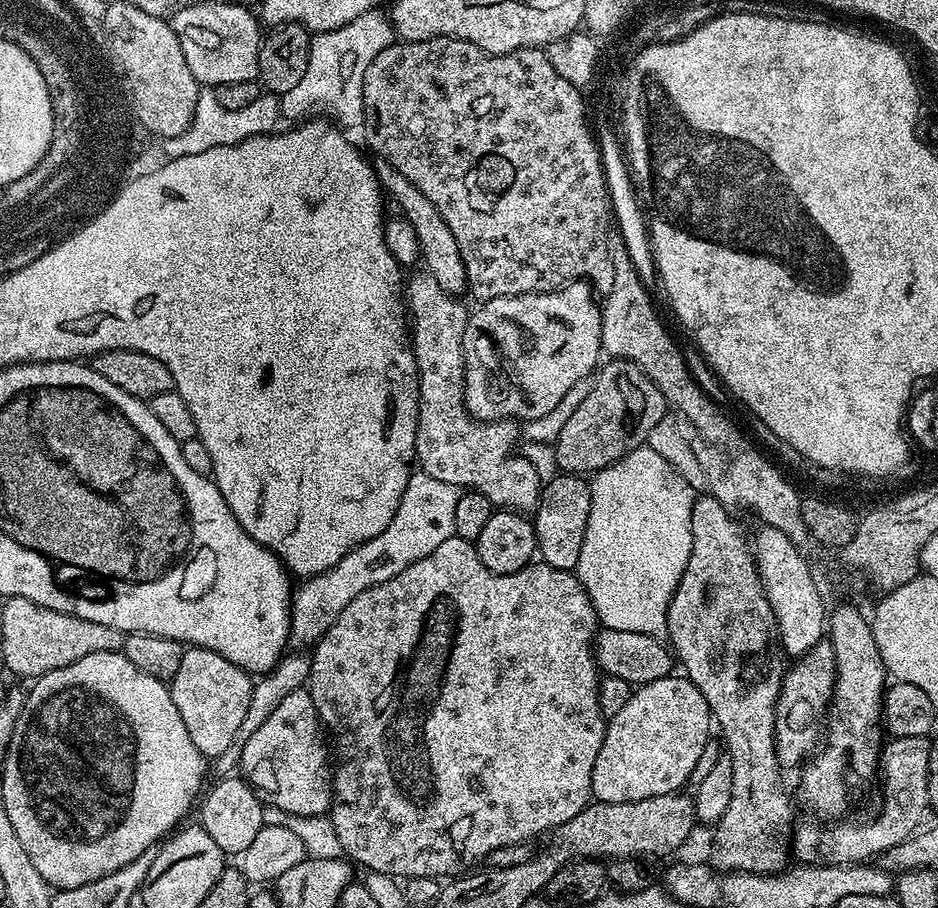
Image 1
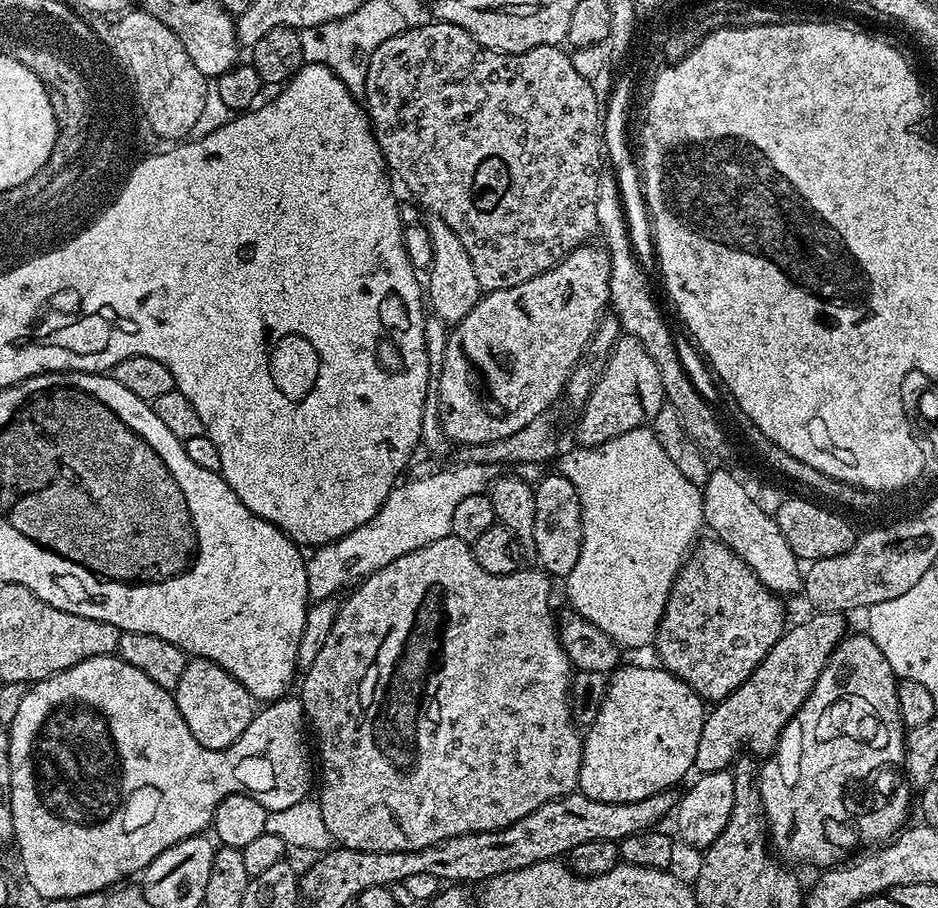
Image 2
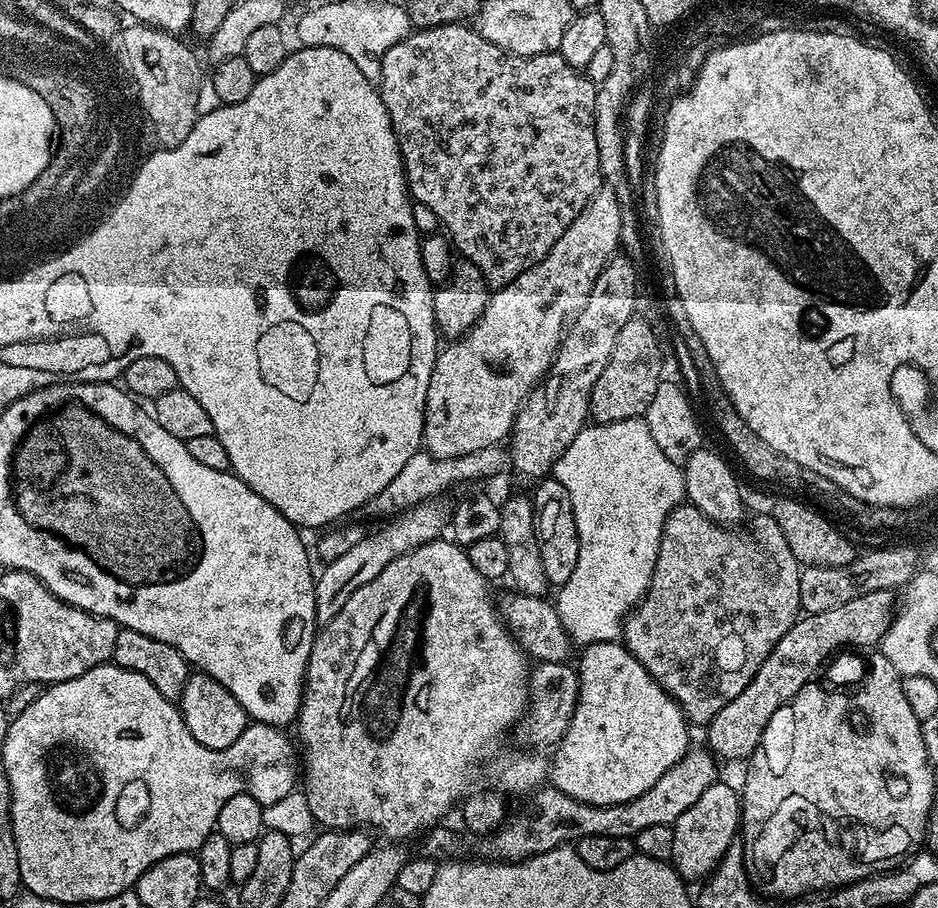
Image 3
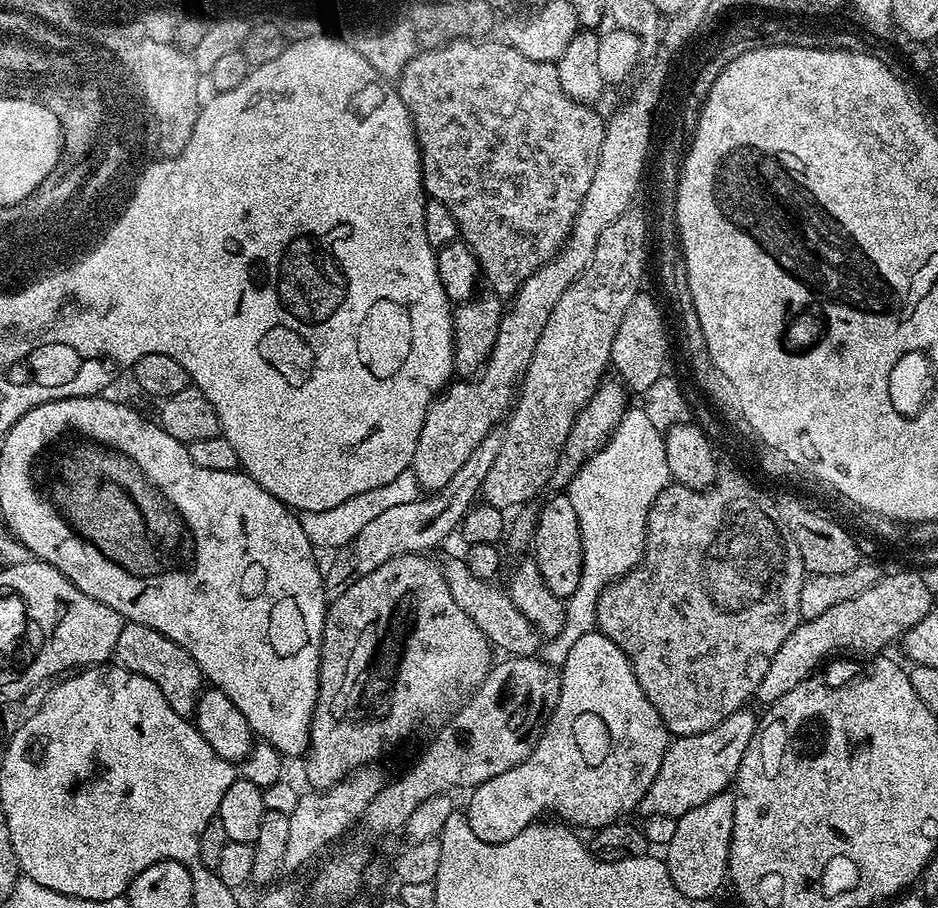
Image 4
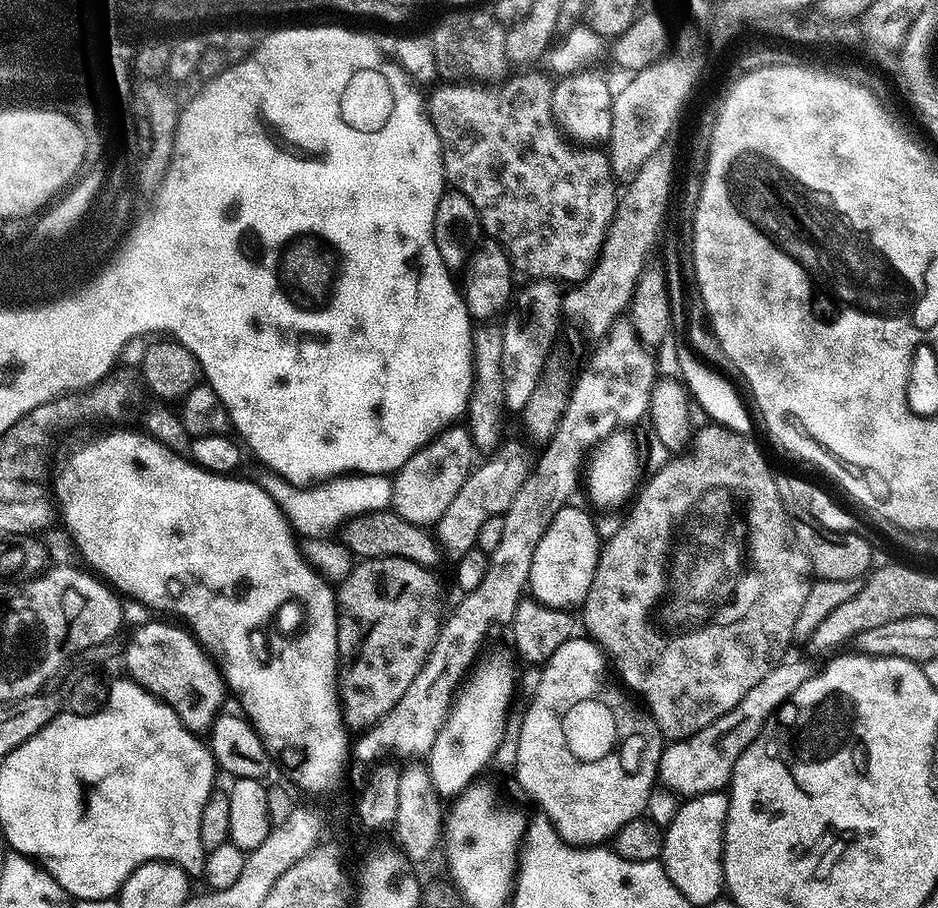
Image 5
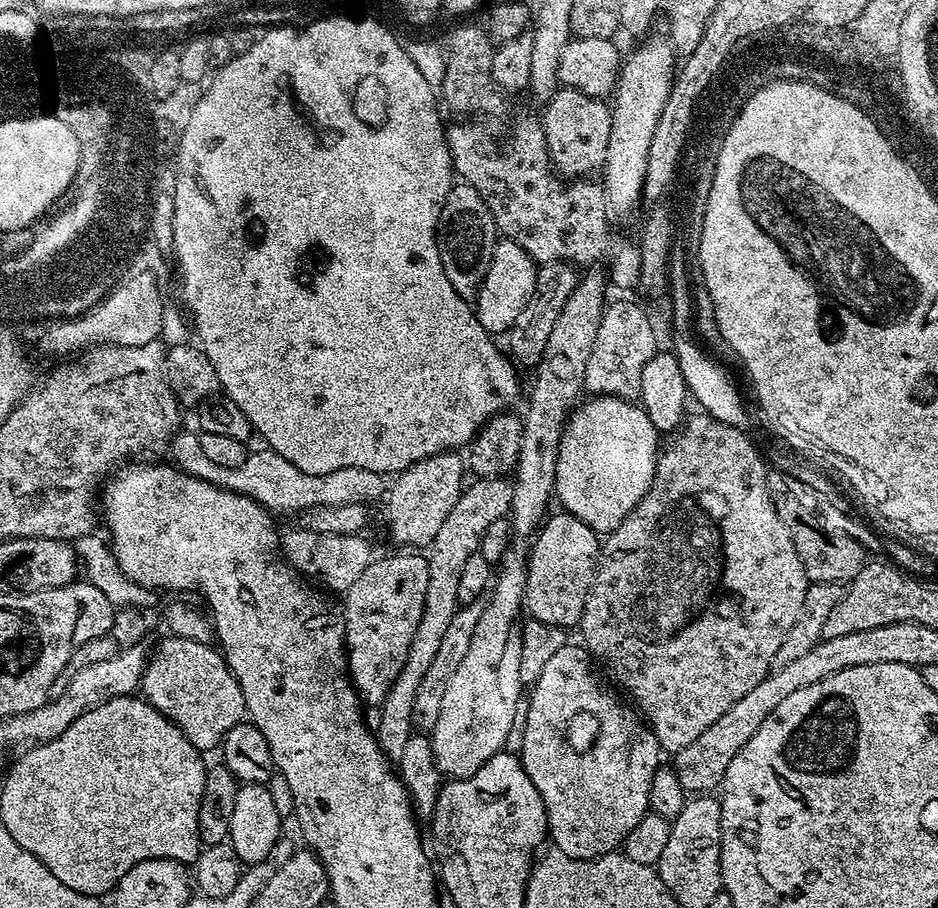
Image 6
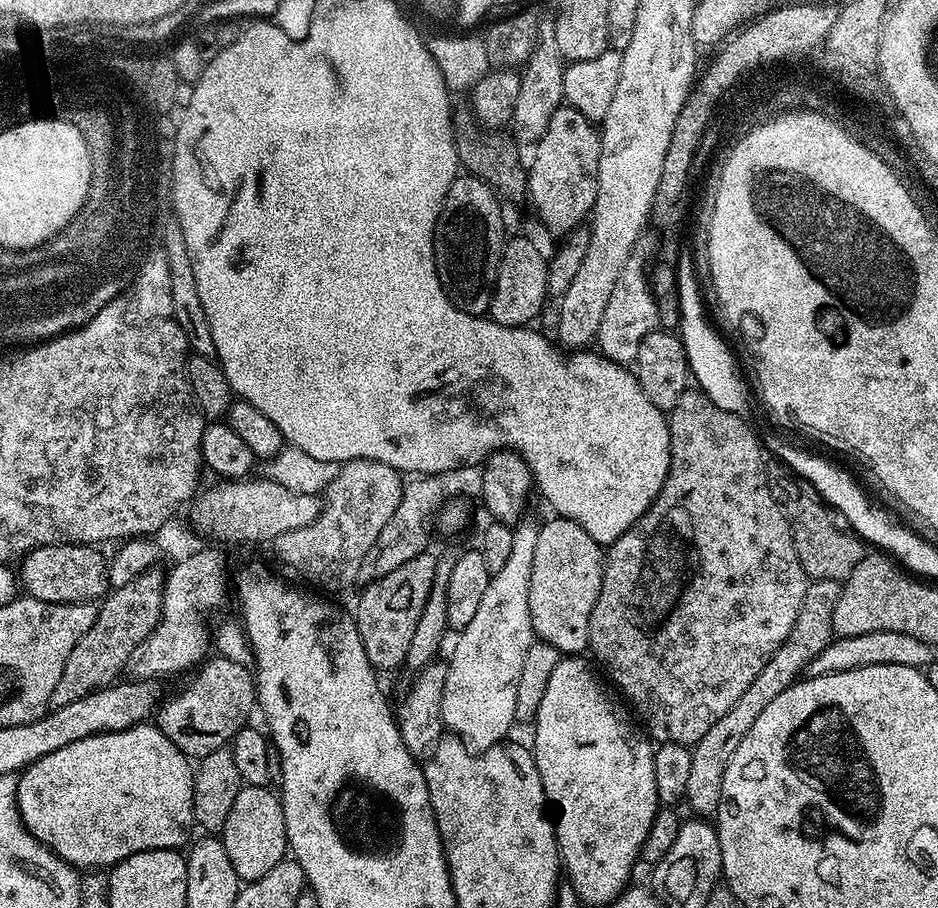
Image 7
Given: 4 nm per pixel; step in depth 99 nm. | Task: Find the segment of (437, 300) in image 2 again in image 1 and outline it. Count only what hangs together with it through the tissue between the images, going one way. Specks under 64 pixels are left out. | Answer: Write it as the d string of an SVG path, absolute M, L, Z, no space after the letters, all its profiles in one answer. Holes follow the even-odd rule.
M377 159L374 167L381 189L390 197L391 203L402 206L402 214L406 222L414 226L423 267L432 275L434 282L438 282L438 286L442 286L442 290L446 290L446 294L451 296L459 297L460 292L467 293L466 264L462 262L462 250L458 250L458 242L454 242L454 234L450 234L450 226L446 226L446 218L442 218L434 202L430 202L430 198L426 198L426 194L422 194L422 190L418 190L418 186L410 182L410 178L398 174L398 170L390 166L390 162Z

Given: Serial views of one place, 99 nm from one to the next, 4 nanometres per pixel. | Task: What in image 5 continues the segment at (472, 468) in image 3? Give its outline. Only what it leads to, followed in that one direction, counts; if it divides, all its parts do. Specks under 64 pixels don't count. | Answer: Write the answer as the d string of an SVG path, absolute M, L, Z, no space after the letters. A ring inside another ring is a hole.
M275 474L265 475L262 483L264 489L274 498L274 502L288 519L297 537L310 540L323 540L331 537L331 532L339 533L349 521L360 516L368 516L373 512L383 512L392 503L391 475L365 476L363 474L348 474L343 478L333 479L315 490L297 490L291 484L284 483Z

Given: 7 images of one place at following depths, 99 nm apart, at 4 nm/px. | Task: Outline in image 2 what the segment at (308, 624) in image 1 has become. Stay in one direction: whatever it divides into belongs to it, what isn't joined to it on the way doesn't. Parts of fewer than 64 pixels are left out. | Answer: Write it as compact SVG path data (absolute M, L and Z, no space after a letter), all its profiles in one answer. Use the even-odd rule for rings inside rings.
M457 464L457 468L444 468L417 480L405 479L397 483L374 518L334 542L319 545L313 551L316 553L306 560L309 597L313 601L333 599L340 594L336 592L342 591L344 584L351 580L356 582L371 576L390 566L390 562L402 558L402 554L410 554L422 546L430 546L430 542L438 542L438 538L452 535L454 510L461 504L462 498L487 493L498 479L495 464Z

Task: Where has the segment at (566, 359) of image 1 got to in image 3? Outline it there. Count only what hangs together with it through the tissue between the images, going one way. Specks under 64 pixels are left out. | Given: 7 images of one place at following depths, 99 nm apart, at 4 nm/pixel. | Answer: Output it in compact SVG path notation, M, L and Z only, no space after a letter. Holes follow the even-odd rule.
M570 222L570 227L572 232L566 230L566 234L554 242L550 254L542 258L542 262L518 274L518 278L514 278L514 282L505 288L495 289L489 295L482 318L467 335L445 343L437 351L434 370L430 374L430 386L426 390L422 441L423 451L437 460L458 458L462 454L500 444L511 437L520 407L548 375L552 357L560 347L570 321L582 310L582 306L586 306L598 274L617 255L619 236L612 236L612 240L604 240L604 236L592 236L592 232L588 232L588 236L580 236L580 232L576 232L576 223Z

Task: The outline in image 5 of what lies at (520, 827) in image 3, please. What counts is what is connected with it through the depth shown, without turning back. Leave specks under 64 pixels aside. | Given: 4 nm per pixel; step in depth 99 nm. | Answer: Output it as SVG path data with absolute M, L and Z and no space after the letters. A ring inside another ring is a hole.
M785 659L772 668L770 674L766 674L766 678L762 678L762 682L758 682L758 686L749 690L746 698L734 706L734 710L722 714L722 718L710 722L710 726L698 730L698 734L690 738L671 741L660 756L659 787L677 798L727 789L738 758L756 741L764 723L792 697L802 682L813 675L814 668L810 665L794 664L791 660Z

